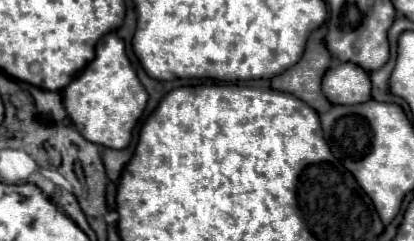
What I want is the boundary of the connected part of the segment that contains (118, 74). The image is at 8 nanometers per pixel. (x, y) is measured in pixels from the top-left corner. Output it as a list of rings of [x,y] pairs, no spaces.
[[[108,33],[98,41],[94,61],[84,69],[82,75],[62,89],[62,101],[84,139],[102,147],[124,149],[128,147],[132,129],[146,107],[148,93],[132,69],[124,41],[114,33]]]

